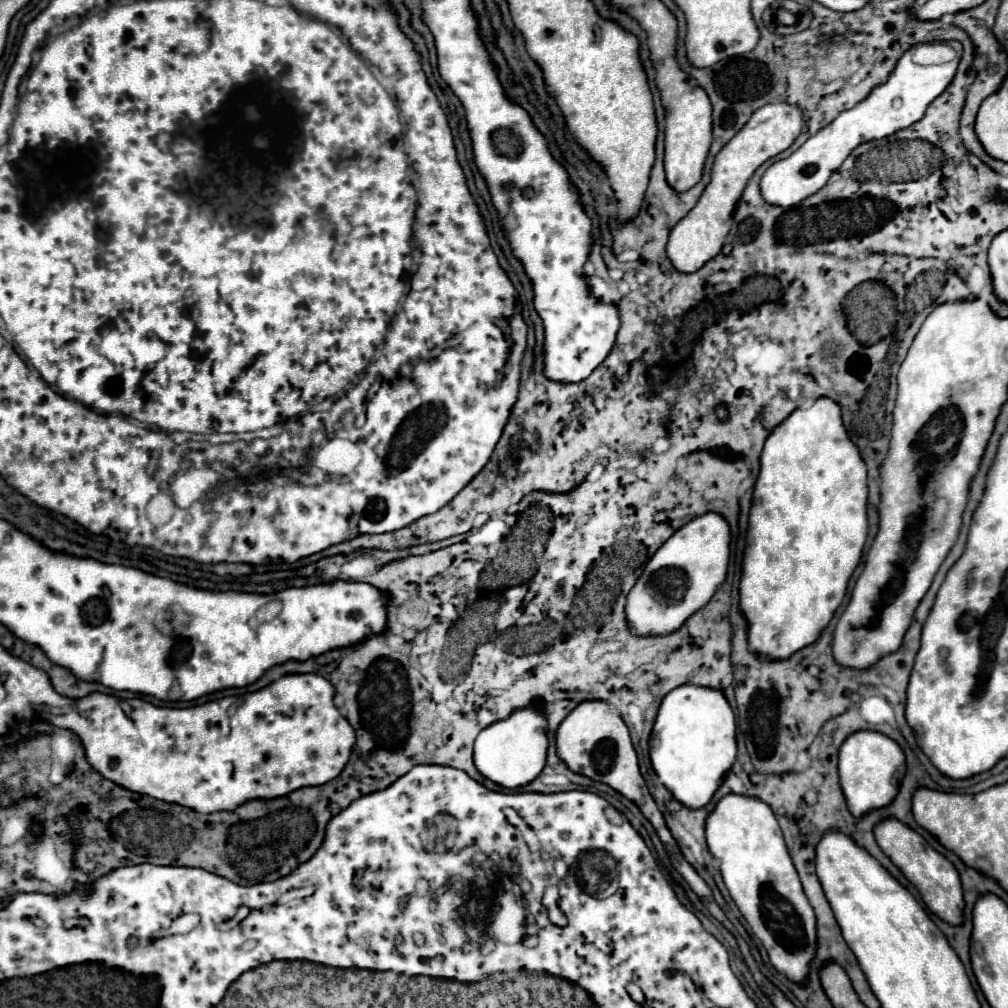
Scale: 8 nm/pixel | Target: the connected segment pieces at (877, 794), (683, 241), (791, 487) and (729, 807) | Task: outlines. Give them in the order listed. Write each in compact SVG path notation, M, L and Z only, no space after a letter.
M859 730L859 734L851 734L841 750L839 750L839 780L841 780L841 790L845 794L847 800L847 808L855 818L863 818L863 814L869 814L871 810L883 808L887 804L891 804L899 792L899 784L905 776L905 756L901 752L901 748L887 738L885 734L879 732L871 732L871 730Z
M773 102L755 110L749 122L721 148L711 168L711 180L705 186L699 202L685 218L681 218L673 226L669 234L667 258L671 260L677 272L685 272L685 274L697 272L705 262L709 262L719 254L725 236L733 223L733 210L747 186L747 180L765 160L787 150L793 144L793 140L799 136L799 132L801 132L799 108L787 102Z
M817 398L811 404L807 402L805 406L797 408L785 422L781 422L767 438L763 454L761 454L761 470L753 490L747 544L743 552L743 568L741 568L741 582L739 582L739 608L743 610L747 620L749 652L759 658L767 658L775 662L775 660L787 660L797 650L813 644L819 638L821 630L833 618L837 606L843 602L847 592L847 582L861 560L865 540L867 540L867 466L863 466L863 458L859 458L859 450L855 450L855 444L847 438L847 432L843 430L839 406L835 406L835 402L831 402L829 398Z
M727 794L707 818L705 834L711 854L721 860L727 890L767 950L771 966L791 982L805 984L809 962L817 954L817 920L773 810L757 798Z

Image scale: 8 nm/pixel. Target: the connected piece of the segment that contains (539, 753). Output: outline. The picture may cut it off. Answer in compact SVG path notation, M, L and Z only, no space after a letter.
M541 708L517 710L515 714L511 714L511 718L493 722L491 726L479 732L473 750L477 770L485 778L503 788L521 788L533 782L541 774L545 758L547 758L547 720L543 718Z

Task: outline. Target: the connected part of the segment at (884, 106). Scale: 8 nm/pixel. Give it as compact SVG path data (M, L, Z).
M953 44L953 48L957 50L957 58L951 62L945 62L945 64L937 64L937 66L919 66L919 64L911 62L911 52L907 50L899 58L899 62L897 62L895 70L889 74L887 82L875 86L865 100L861 100L851 110L841 112L831 124L821 128L815 136L807 138L805 144L799 150L795 150L791 156L777 160L775 164L771 164L767 168L767 172L761 178L763 200L767 204L781 206L781 208L791 208L791 206L799 204L801 200L805 200L807 196L815 194L817 190L821 190L825 186L831 172L839 170L839 166L851 154L853 148L857 148L863 142L875 140L875 138L891 136L893 132L903 130L903 128L911 126L913 122L921 120L927 106L939 94L943 94L943 90L949 86L949 82L955 76L955 70L957 70L957 64L961 58L961 46Z

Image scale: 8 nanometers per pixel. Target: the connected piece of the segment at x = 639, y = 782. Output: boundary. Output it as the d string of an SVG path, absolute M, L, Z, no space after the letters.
M591 700L591 702L581 702L557 728L555 732L555 750L557 756L567 764L569 770L583 774L595 782L603 782L607 786L611 786L613 790L617 790L619 794L623 794L625 798L629 798L631 802L635 802L641 810L641 814L653 824L653 828L657 830L661 842L665 844L665 850L671 858L671 864L675 866L675 870L681 872L681 876L687 880L687 872L689 872L689 864L685 862L683 854L677 848L675 838L671 836L671 832L665 826L665 818L659 812L659 808L655 806L647 784L639 772L639 762L637 762L637 754L635 748L631 744L629 738L629 730L625 726L625 722L611 714L609 708L605 706L605 702L601 700Z

